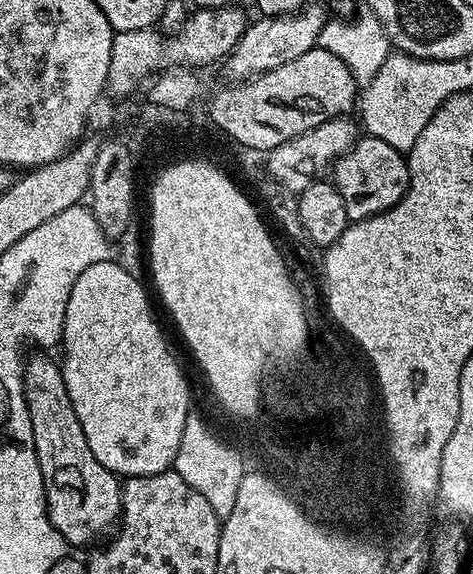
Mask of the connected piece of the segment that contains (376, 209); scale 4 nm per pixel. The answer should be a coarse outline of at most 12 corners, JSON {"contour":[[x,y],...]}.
{"contour":[[364,135],[330,180],[349,222],[385,213],[408,190],[408,159]]}

